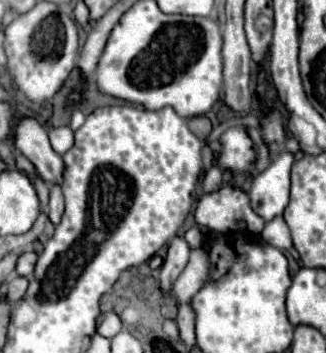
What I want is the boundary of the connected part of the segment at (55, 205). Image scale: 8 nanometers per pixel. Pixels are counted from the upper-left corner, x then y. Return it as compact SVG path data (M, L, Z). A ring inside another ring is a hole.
M51 185L51 195L49 195L49 219L57 225L57 221L61 221L61 213L63 213L63 193L59 185Z

